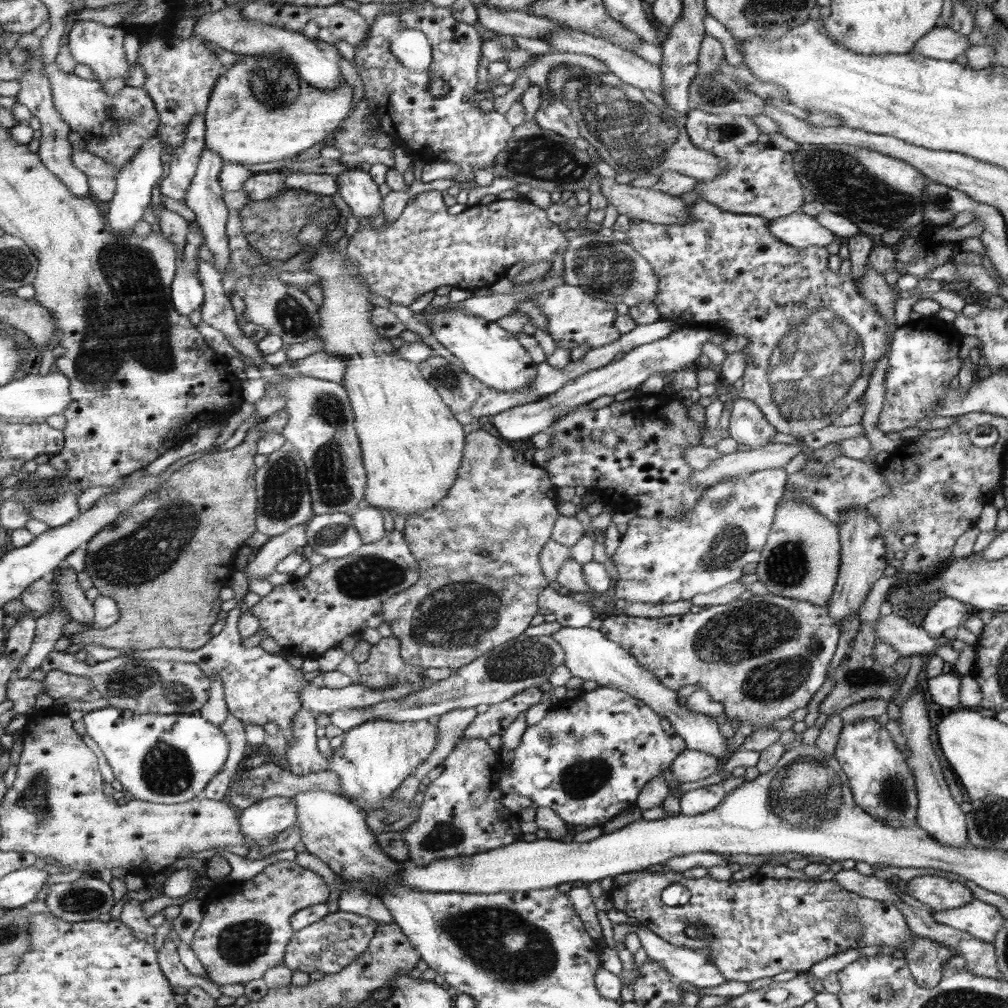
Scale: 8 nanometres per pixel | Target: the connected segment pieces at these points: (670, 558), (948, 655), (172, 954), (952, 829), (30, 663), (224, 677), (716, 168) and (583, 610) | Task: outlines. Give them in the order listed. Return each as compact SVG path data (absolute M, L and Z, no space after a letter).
M784 468L759 470L748 476L732 477L731 480L720 481L718 484L711 486L692 508L683 512L678 518L644 518L643 516L637 516L629 520L627 522L628 529L621 535L621 543L616 549L616 553L611 557L619 574L618 585L613 589L614 598L624 598L627 602L649 602L650 604L690 601L692 597L699 594L708 594L724 585L739 581L746 574L754 574L758 569L759 561L762 560L762 552L767 546L767 538L770 536L772 528L774 528L775 512L781 499L784 498L788 477L789 475L784 471Z
M894 614L880 616L880 621L876 621L874 625L874 634L878 642L890 644L902 658L927 653L928 656L940 656L944 662L954 666L960 655L950 643L939 646L937 640L932 639L928 632Z
M164 941L160 947L160 952L158 952L158 962L160 962L160 968L162 968L164 976L174 986L183 986L187 989L199 986L216 999L222 996L222 992L216 983L213 983L210 979L190 973L182 965L178 957L177 947L173 941Z
M916 686L914 687L910 698L905 701L901 707L902 718L902 733L906 737L907 745L906 747L909 750L910 756L907 759L907 763L910 764L911 770L915 772L915 783L918 797L918 821L917 825L923 827L928 834L934 836L936 839L939 839L939 842L942 842L944 846L968 846L969 838L967 835L967 820L965 814L960 809L958 802L955 802L948 792L948 786L946 786L946 780L942 776L942 770L940 770L940 764L938 764L938 758L934 754L934 748L930 744L930 734L934 732L935 728L930 728L930 720L926 716L926 704L924 704L924 694L922 690Z
M53 591L53 604L46 615L36 618L35 638L32 648L22 662L22 666L17 668L15 678L26 679L36 671L48 655L55 651L55 644L59 638L64 636L64 626L68 622L68 613L62 606L59 592Z
M238 604L230 611L226 626L220 634L210 638L210 641L198 650L183 650L182 648L150 648L136 650L127 654L130 658L144 660L173 661L191 663L203 668L204 675L209 679L218 675L224 689L224 699L229 714L242 721L243 724L260 724L275 722L282 730L287 742L293 738L294 715L303 709L300 702L300 689L306 685L302 669L294 668L286 658L280 654L268 654L260 646L252 648L242 647L241 636L238 631L238 622L241 609Z
M560 63L551 67L547 84L552 95L559 96L571 107L572 114L579 122L580 136L586 139L604 162L613 167L618 174L630 174L635 180L643 173L659 176L666 170L672 170L690 176L696 181L712 181L726 169L726 162L722 158L716 158L715 154L700 150L698 146L691 143L682 120L675 120L674 117L659 111L642 89L625 83L612 72L596 73L580 65Z
M547 587L540 593L539 598L540 609L545 613L551 613L556 616L556 622L564 628L588 628L592 620L595 619L595 612L588 605L579 603L570 595L564 594L564 591L559 592L554 587Z

